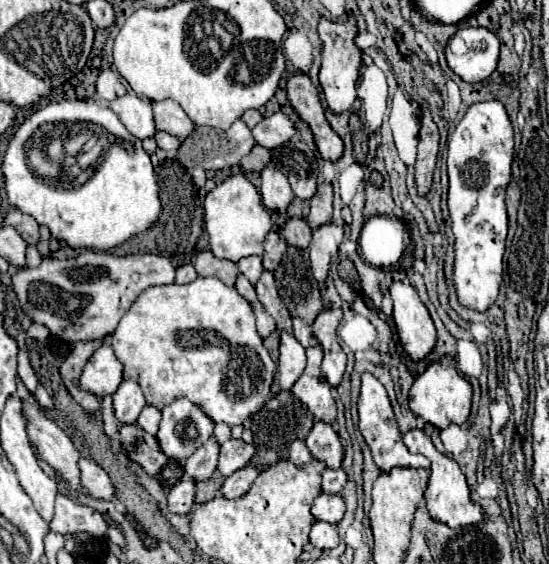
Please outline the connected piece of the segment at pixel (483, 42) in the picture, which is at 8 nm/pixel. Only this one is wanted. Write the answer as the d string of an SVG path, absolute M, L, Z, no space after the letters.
M462 28L446 46L448 66L464 82L482 82L498 66L500 40L486 28Z

